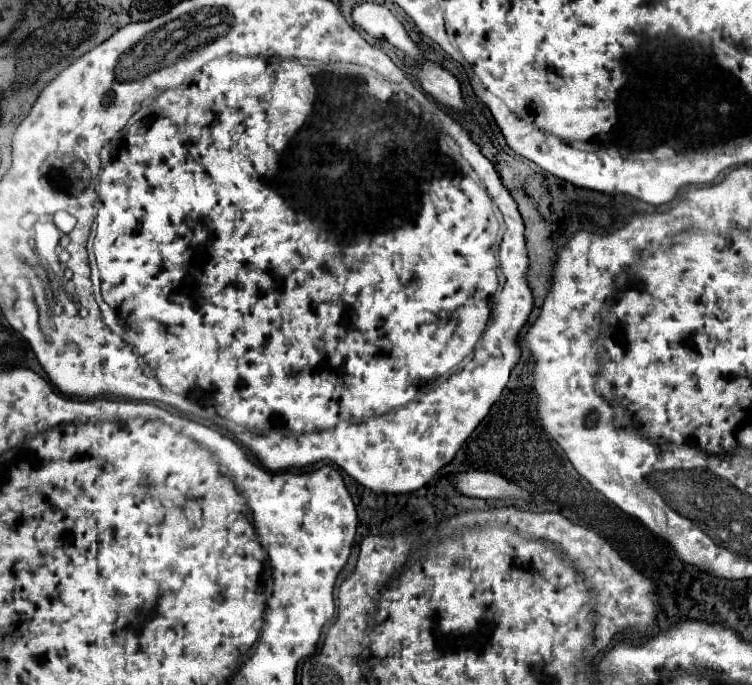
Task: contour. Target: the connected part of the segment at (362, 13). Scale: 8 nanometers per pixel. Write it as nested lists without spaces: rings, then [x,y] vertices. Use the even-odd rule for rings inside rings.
[[[373,2],[357,4],[353,8],[353,24],[377,40],[387,40],[391,46],[399,48],[409,58],[417,58],[417,60],[423,58],[415,42],[401,26],[401,22],[385,6],[379,6]]]

